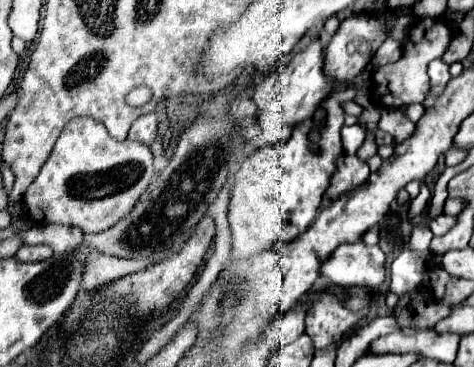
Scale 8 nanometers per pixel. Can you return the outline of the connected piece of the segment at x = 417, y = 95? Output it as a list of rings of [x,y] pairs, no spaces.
[[[423,18],[409,28],[403,56],[393,64],[383,66],[383,72],[387,78],[387,90],[391,92],[391,96],[395,100],[395,108],[403,108],[413,102],[419,102],[419,104],[425,102],[425,98],[429,96],[429,90],[431,90],[431,80],[427,76],[427,64],[431,60],[443,56],[443,52],[447,50],[449,42],[451,42],[451,36],[453,36],[453,32],[451,32],[449,24],[441,18]]]

